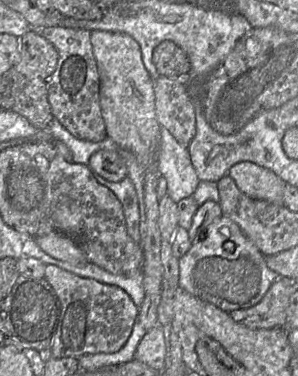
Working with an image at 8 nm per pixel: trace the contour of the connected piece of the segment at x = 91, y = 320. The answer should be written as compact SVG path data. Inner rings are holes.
M50 264L45 267L44 279L54 289L61 303L60 320L51 347L47 351L38 351L46 359L111 353L126 344L137 321L139 307L123 289Z

